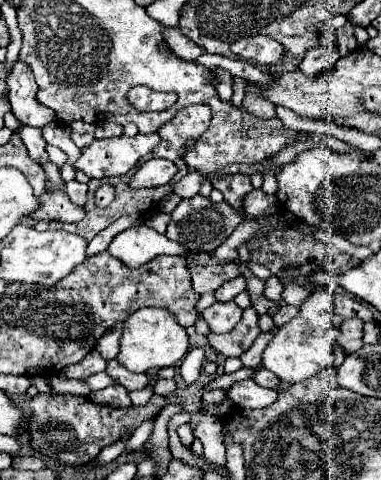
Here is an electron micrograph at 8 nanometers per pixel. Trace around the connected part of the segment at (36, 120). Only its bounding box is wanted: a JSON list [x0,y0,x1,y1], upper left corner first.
[8,59,56,127]

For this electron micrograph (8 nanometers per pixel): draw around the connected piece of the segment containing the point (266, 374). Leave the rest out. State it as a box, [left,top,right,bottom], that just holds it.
[254,369,278,389]

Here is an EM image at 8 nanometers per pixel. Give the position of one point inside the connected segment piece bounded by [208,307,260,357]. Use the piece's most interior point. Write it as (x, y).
(232, 344)

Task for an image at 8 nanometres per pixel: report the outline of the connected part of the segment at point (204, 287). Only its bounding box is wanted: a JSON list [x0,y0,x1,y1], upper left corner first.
[186,253,240,295]

